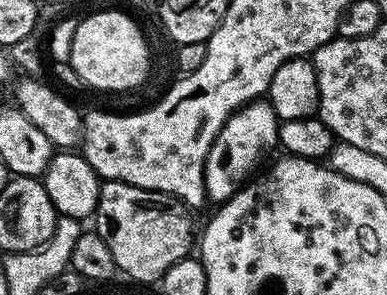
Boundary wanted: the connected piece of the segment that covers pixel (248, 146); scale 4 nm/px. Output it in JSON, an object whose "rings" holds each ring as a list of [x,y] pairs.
{"rings":[[[267,99],[250,101],[227,118],[217,139],[213,139],[213,147],[209,147],[209,155],[205,159],[203,186],[208,202],[225,202],[252,180],[253,174],[260,168],[258,165],[263,160],[266,162],[272,156],[270,153],[277,149],[280,124],[281,118],[275,114],[275,109]]]}

